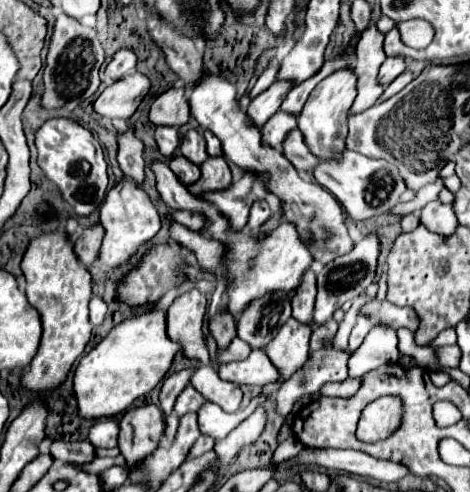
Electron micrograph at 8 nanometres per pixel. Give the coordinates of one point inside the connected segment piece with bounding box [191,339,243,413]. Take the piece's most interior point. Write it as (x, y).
(228, 396)

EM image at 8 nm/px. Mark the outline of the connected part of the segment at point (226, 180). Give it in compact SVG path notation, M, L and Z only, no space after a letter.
M209 157L201 165L201 177L197 183L187 185L187 189L197 195L213 189L227 189L231 185L231 169L223 157Z

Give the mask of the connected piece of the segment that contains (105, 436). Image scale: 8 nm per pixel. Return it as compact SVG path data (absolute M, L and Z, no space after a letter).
M105 419L91 427L87 439L95 447L117 447L117 435L119 435L119 423L115 419Z

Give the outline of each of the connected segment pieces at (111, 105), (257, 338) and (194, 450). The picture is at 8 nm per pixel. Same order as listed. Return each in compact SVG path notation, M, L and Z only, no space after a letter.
M131 71L123 79L105 87L105 91L93 101L93 109L101 117L129 119L147 93L149 79L139 71Z
M273 291L251 301L239 315L237 335L253 349L263 349L291 317L291 301L285 291Z
M199 437L197 441L195 441L195 445L189 449L189 455L187 455L187 459L193 459L193 457L199 457L199 455L203 455L203 453L207 453L207 451L211 451L213 449L213 439L211 437Z

